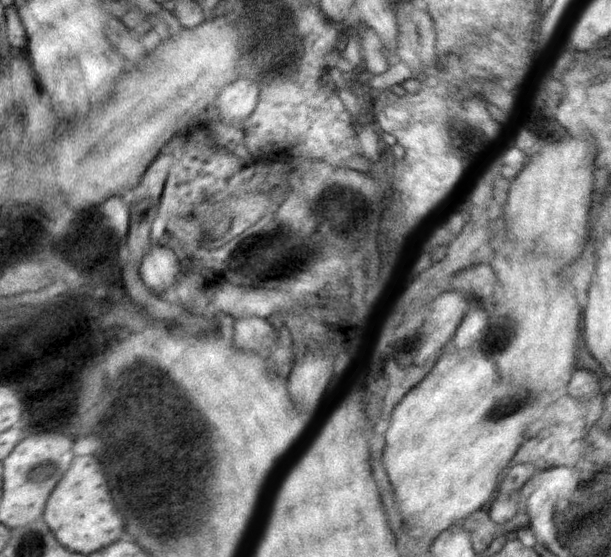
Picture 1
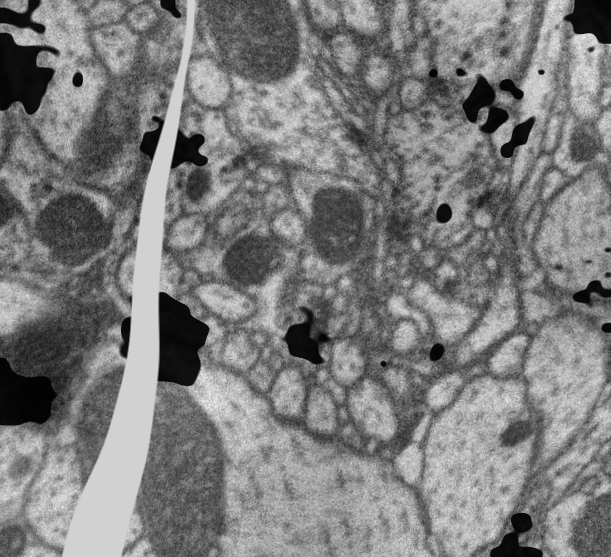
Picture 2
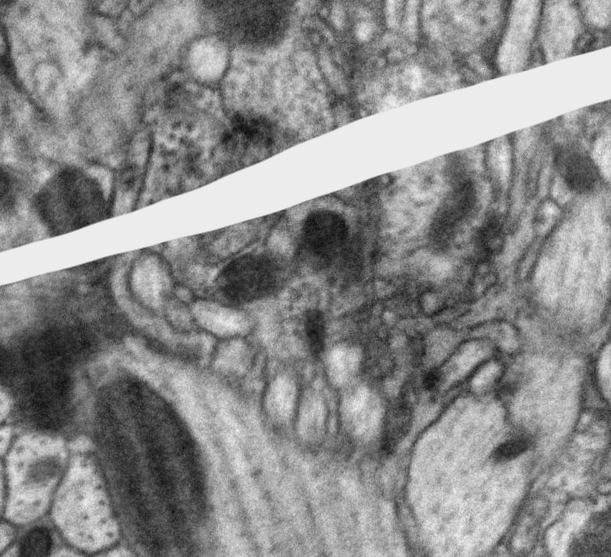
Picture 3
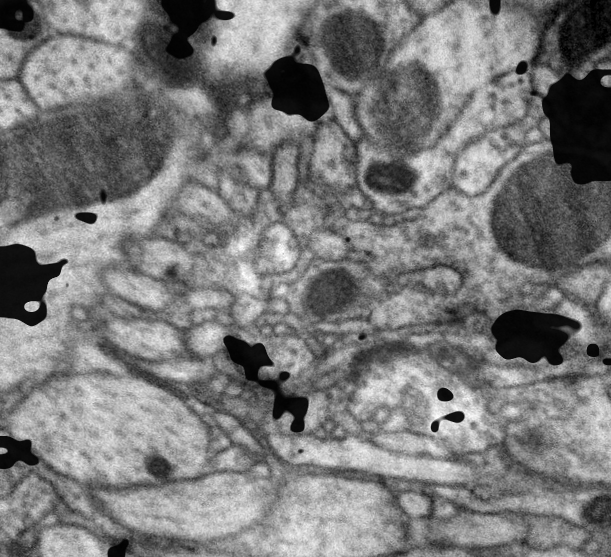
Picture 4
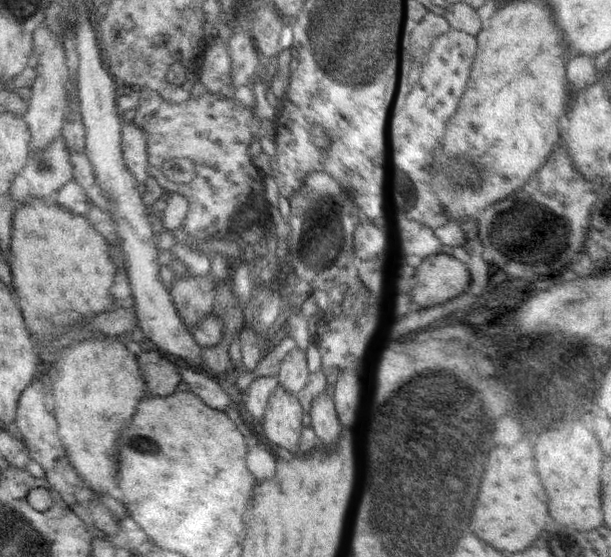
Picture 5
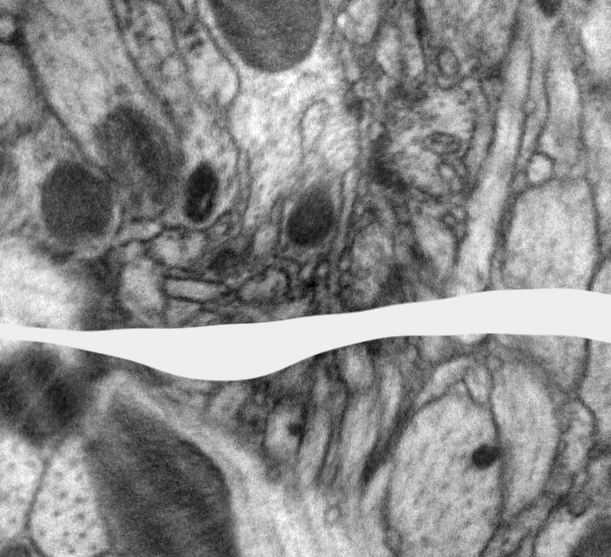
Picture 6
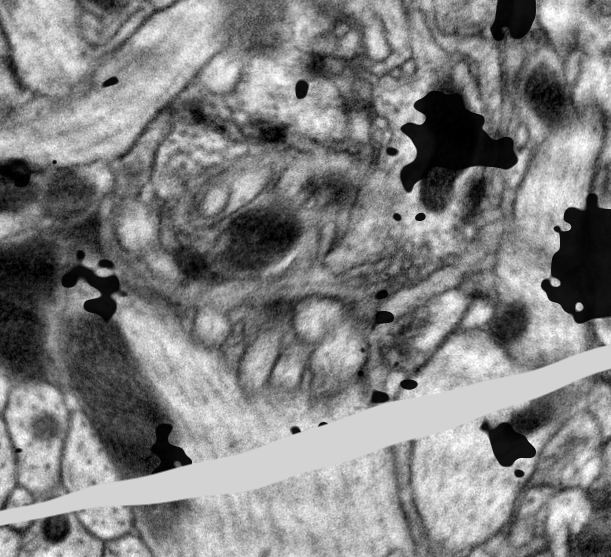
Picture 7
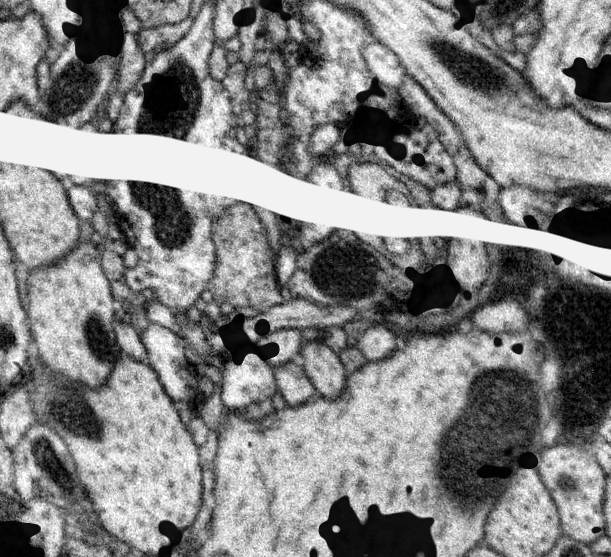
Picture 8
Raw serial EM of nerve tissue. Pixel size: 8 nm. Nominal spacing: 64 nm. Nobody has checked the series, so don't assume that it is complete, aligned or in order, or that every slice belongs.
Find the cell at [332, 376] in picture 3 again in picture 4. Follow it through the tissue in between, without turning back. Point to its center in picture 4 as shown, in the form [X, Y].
[204, 342]

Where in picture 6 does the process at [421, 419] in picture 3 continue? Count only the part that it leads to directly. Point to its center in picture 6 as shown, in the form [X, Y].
[442, 381]

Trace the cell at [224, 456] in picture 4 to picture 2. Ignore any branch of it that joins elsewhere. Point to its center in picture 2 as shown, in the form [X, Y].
[507, 362]

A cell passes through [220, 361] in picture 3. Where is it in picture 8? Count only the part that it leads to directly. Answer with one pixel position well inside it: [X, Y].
[376, 343]

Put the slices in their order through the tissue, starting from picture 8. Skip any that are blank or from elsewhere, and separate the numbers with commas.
8, 7, 1, 3, 2, 5, 6, 4

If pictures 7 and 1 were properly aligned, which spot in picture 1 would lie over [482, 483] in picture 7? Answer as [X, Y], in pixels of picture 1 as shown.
[463, 459]

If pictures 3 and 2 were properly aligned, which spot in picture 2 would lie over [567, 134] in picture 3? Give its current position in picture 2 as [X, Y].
[574, 107]

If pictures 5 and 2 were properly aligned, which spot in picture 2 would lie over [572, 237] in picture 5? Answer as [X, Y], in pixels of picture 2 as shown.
[33, 234]

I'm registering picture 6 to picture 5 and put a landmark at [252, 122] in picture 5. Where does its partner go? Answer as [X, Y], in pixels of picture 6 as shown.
[379, 103]

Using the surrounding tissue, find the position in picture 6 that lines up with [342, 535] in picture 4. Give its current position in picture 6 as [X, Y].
[567, 250]

